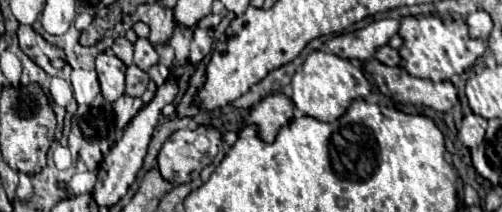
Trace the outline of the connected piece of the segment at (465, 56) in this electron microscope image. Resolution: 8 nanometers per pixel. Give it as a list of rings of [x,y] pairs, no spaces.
[[[406,16],[400,20],[400,30],[404,44],[398,48],[402,56],[402,68],[416,78],[430,78],[434,82],[448,80],[454,74],[462,74],[474,64],[478,56],[484,54],[486,42],[472,40],[468,36],[468,26],[464,20],[442,20],[438,16]]]

